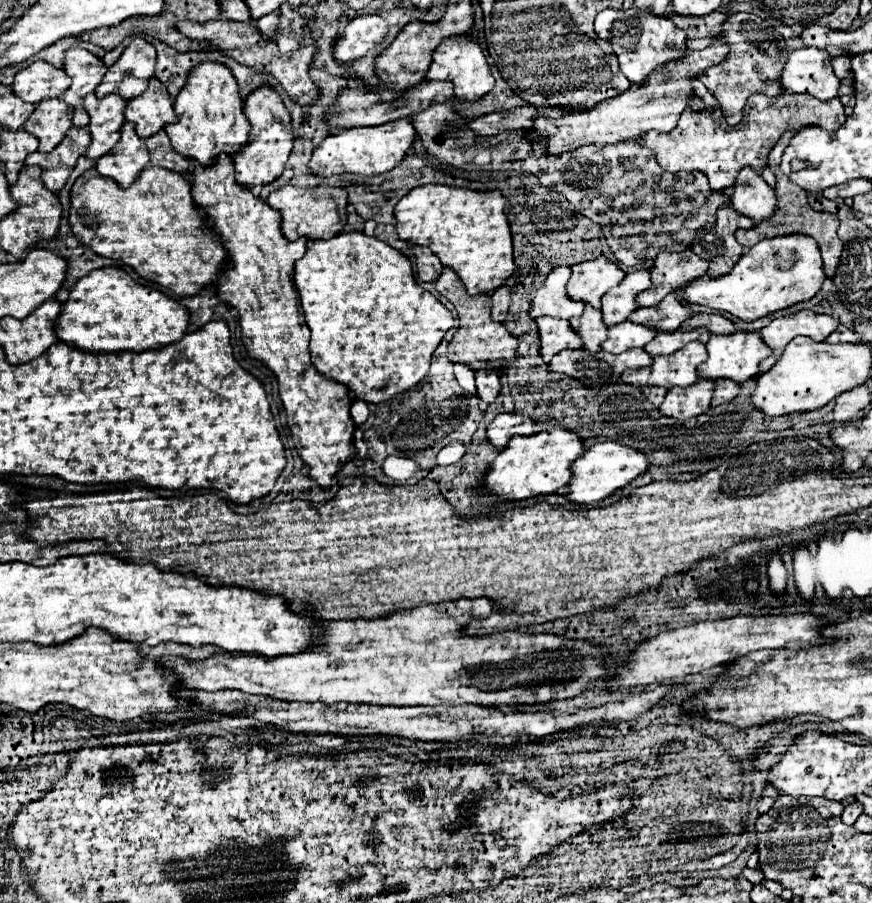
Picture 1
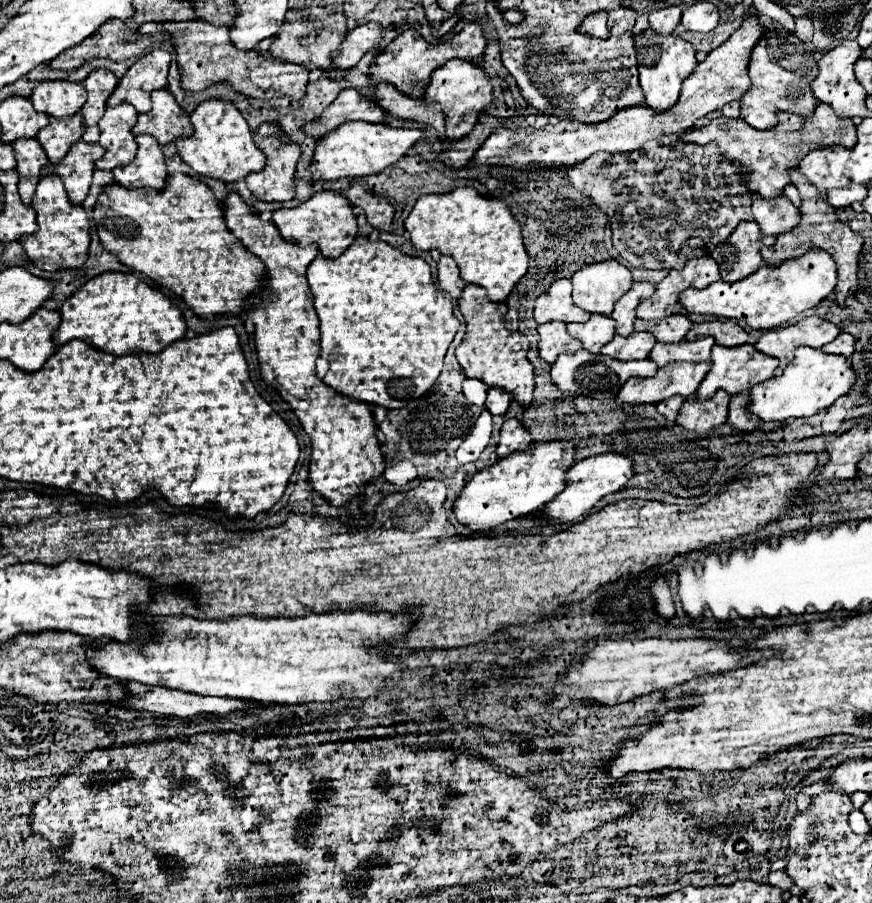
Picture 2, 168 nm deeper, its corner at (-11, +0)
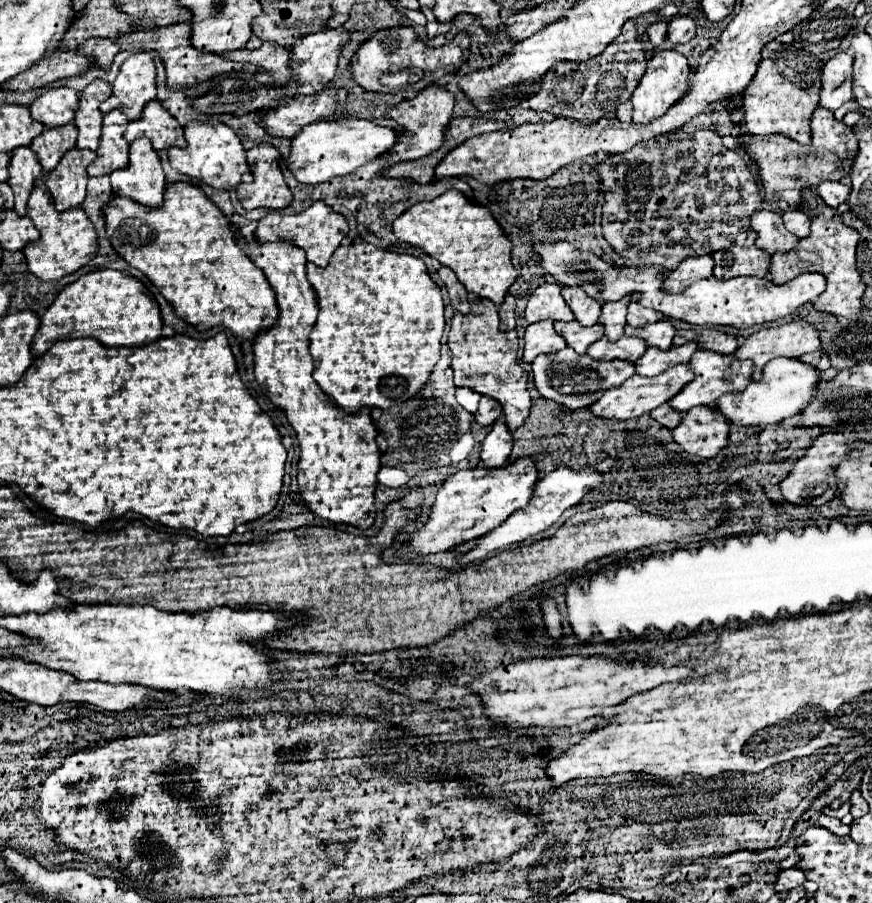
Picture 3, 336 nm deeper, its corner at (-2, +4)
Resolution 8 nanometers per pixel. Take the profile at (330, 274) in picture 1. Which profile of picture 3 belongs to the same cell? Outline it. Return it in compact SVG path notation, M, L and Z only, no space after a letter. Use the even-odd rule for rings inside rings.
M372 244L340 246L326 268L308 266L308 282L320 306L318 320L310 332L310 354L314 358L314 380L346 412L360 408L390 408L412 398L430 378L440 358L440 338L444 332L444 302L436 282L426 272L420 258L394 254Z

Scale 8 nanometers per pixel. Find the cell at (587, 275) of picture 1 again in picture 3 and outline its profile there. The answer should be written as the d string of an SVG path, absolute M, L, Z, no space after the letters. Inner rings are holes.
M564 286L562 288L562 296L566 300L566 304L570 306L570 310L574 312L576 320L580 324L586 324L586 326L592 326L598 322L600 318L600 310L602 310L602 304L588 296L584 292L584 288L576 288L576 286Z

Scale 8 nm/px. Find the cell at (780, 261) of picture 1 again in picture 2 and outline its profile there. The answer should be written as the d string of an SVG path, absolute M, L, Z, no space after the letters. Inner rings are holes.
M811 250L801 258L787 260L777 268L763 266L753 276L747 276L745 280L727 284L723 280L713 282L705 290L689 288L681 292L681 306L689 314L703 314L703 316L715 316L715 318L735 318L747 322L755 330L773 330L781 324L787 324L791 318L801 314L803 310L809 310L817 306L821 300L825 300L837 284L837 270L833 258L823 250Z

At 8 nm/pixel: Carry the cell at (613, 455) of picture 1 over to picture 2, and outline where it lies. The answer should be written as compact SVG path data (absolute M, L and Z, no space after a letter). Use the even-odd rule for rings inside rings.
M597 454L591 458L585 458L573 468L569 468L569 476L565 476L565 492L561 496L555 496L543 510L539 510L539 520L545 524L563 524L563 522L577 522L585 518L585 514L593 508L597 500L601 500L607 494L613 494L625 486L625 482L633 476L633 460L631 456L623 454Z

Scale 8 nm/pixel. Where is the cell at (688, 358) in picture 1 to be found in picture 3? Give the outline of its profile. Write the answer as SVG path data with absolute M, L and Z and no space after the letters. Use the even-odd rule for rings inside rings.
M676 364L674 368L668 368L666 372L658 374L658 376L638 376L634 374L632 378L628 378L622 386L618 388L610 388L608 392L604 392L604 396L594 402L590 408L596 416L600 418L618 418L618 420L626 420L626 418L636 418L644 412L650 412L652 408L668 402L670 398L674 398L688 382L694 380L694 372L692 368L688 368L690 364Z

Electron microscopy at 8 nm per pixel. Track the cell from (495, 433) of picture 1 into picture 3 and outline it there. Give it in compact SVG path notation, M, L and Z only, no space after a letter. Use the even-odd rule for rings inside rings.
M496 420L492 424L492 430L488 432L486 440L482 442L482 452L480 452L480 460L484 462L484 466L504 466L510 458L512 452L512 444L514 438L508 430L508 426L502 420Z

